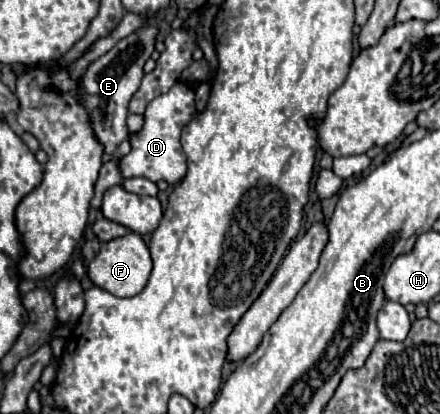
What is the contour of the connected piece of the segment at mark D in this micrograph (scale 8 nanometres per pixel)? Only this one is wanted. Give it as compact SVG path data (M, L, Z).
M177 82L167 94L161 94L147 104L145 124L143 124L141 132L129 136L131 152L121 158L123 178L143 176L153 182L165 180L169 184L177 184L185 176L187 158L183 154L179 138L181 138L183 126L193 118L193 104L195 104L195 92L185 82Z

